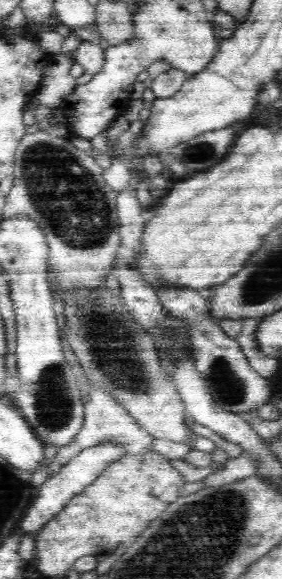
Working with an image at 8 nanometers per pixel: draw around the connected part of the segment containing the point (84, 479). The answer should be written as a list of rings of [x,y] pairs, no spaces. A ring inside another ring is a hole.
[[[103,442],[91,448],[81,450],[73,460],[59,469],[57,474],[47,478],[39,486],[35,497],[26,508],[24,517],[18,522],[18,532],[22,534],[36,534],[41,527],[49,522],[75,496],[81,494],[85,488],[93,484],[110,464],[120,456],[125,455],[125,445],[121,442]]]

